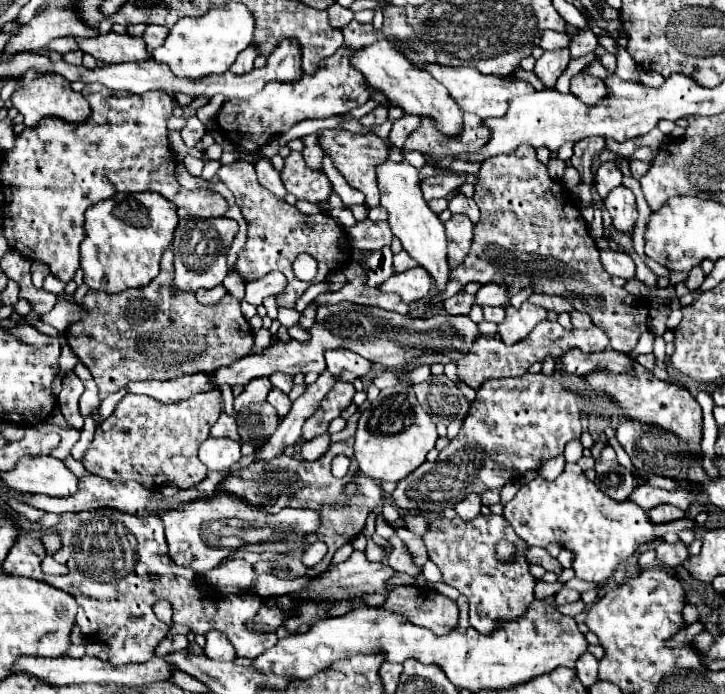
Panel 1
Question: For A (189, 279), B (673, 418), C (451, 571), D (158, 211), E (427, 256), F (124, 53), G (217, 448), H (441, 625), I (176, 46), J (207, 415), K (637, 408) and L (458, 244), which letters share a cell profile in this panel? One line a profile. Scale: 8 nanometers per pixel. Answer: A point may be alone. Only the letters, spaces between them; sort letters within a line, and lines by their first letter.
A
B K
C
D
E
F
G
H
I
J
L

